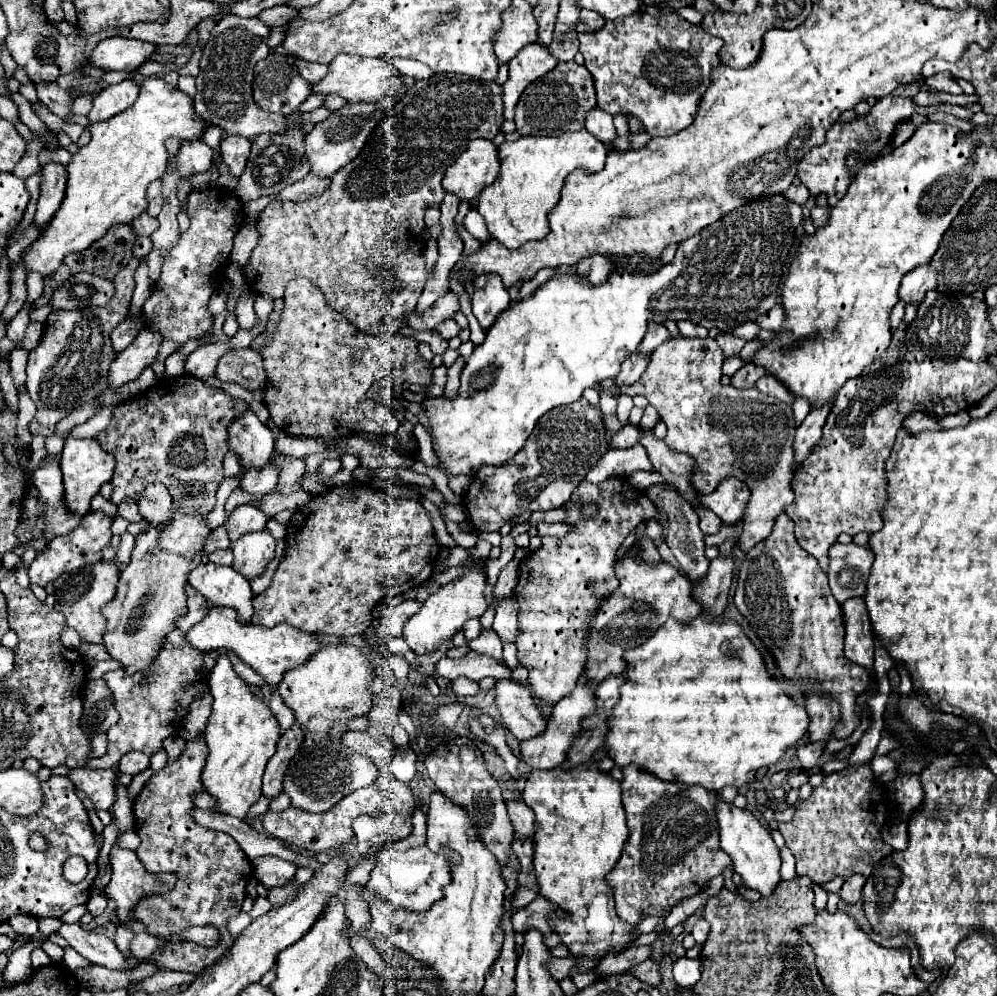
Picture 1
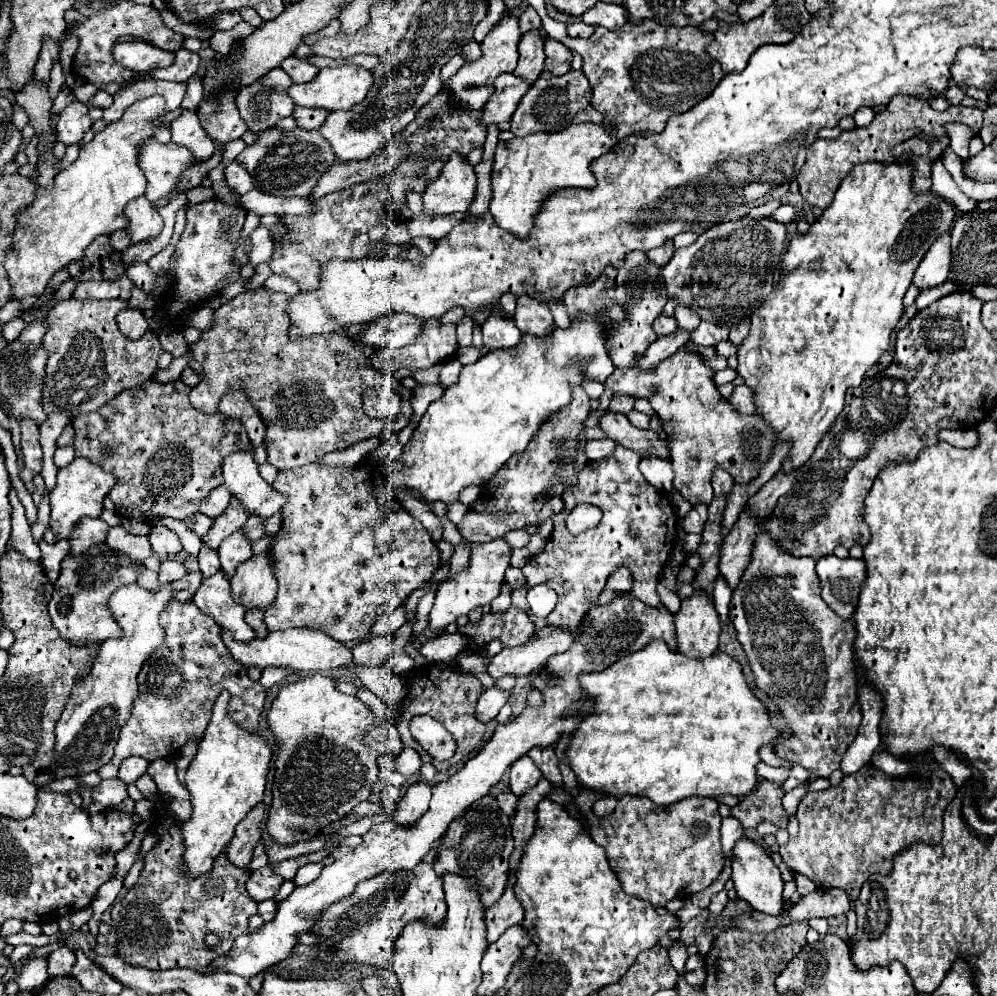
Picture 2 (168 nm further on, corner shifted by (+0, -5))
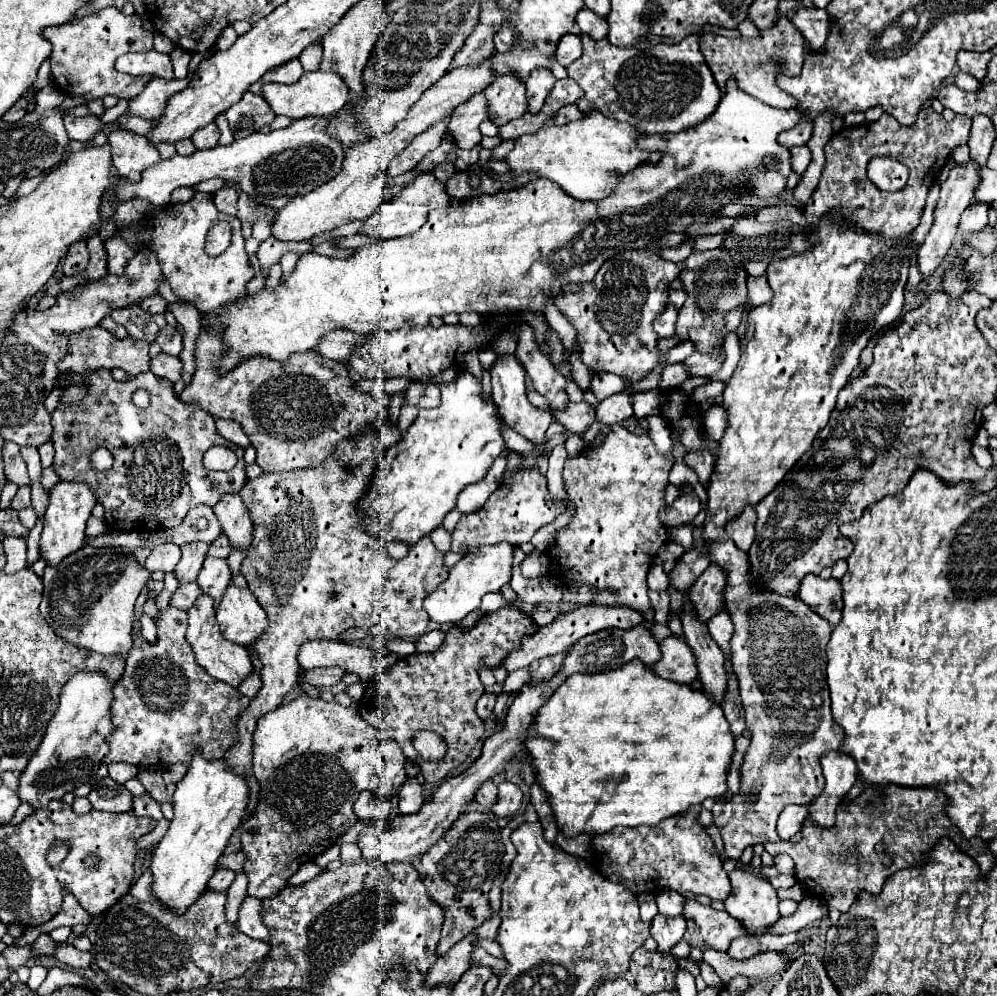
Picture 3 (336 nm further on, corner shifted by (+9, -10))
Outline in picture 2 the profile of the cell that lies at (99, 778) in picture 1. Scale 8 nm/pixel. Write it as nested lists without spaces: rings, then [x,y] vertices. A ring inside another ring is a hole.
[[[119,778],[103,780],[99,786],[93,788],[93,800],[103,804],[104,808],[112,807],[113,804],[125,800],[125,796],[127,796],[125,784]]]

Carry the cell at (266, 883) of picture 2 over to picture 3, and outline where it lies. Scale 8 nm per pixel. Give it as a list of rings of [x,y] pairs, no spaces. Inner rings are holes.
[[[302,695],[290,703],[282,703],[276,711],[258,719],[252,741],[254,775],[260,783],[260,799],[254,815],[242,823],[242,851],[248,857],[244,863],[248,895],[256,899],[276,897],[300,865],[314,861],[314,857],[334,845],[346,829],[358,823],[352,805],[362,791],[368,790],[386,801],[397,794],[397,788],[407,777],[404,769],[406,757],[396,741],[388,733],[368,725],[356,707],[346,709],[334,701],[326,703],[322,699]],[[318,755],[322,757],[322,763],[318,763],[318,759],[308,759]]]

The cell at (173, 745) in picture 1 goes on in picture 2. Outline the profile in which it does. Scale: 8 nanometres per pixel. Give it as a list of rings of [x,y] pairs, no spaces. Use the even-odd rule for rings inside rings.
[[[223,690],[223,694],[215,700],[211,722],[185,774],[185,786],[191,794],[193,814],[187,822],[181,824],[181,830],[187,846],[183,854],[183,860],[187,862],[185,870],[191,876],[199,876],[211,870],[213,858],[223,850],[223,846],[231,842],[235,826],[255,804],[263,800],[267,782],[271,744],[261,734],[247,732],[237,722],[233,722],[227,716],[227,706],[229,692]]]

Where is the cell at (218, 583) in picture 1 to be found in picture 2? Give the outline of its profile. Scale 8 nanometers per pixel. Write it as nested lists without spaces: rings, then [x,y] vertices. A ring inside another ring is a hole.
[[[217,572],[209,578],[203,578],[199,590],[193,596],[193,602],[203,608],[221,628],[229,628],[237,642],[251,642],[255,638],[253,628],[245,622],[243,604],[235,604],[229,580],[223,572]]]

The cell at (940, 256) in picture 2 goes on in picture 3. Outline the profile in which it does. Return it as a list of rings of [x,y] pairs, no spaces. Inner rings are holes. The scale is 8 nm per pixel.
[[[970,161],[966,167],[960,167],[960,165],[954,165],[952,171],[950,171],[950,177],[940,185],[940,197],[938,197],[938,205],[934,209],[934,223],[932,223],[932,229],[924,241],[924,245],[920,247],[918,251],[918,265],[920,265],[920,271],[924,277],[932,275],[934,269],[942,263],[944,255],[948,253],[950,245],[952,245],[952,237],[958,229],[958,221],[960,221],[960,215],[962,211],[972,203],[972,197],[974,197],[974,187],[978,185],[978,171],[980,167]]]

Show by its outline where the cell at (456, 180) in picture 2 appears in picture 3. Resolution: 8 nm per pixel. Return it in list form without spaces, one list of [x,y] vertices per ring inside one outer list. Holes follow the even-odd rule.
[[[422,173],[414,179],[414,183],[406,185],[398,195],[384,199],[382,205],[364,221],[364,225],[360,227],[358,233],[374,237],[374,239],[406,237],[410,233],[416,233],[422,227],[428,211],[432,211],[436,207],[448,207],[448,205],[450,205],[450,197],[446,193],[444,183],[440,183],[432,173]]]

